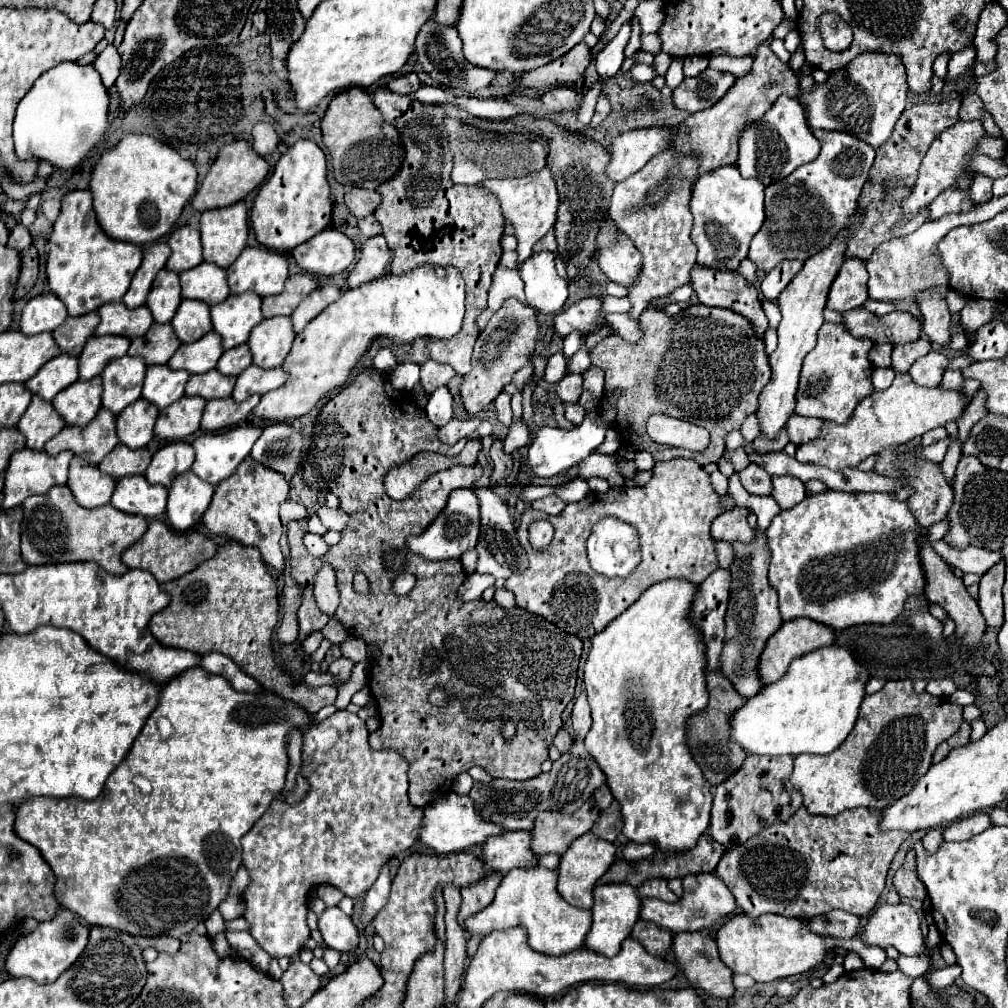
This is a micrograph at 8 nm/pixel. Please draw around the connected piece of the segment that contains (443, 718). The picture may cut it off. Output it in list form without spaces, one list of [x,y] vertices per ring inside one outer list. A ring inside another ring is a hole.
[[[365,367],[355,377],[355,381],[333,395],[317,415],[307,455],[341,455],[341,467],[337,467],[337,475],[333,475],[333,483],[329,483],[327,491],[339,497],[339,509],[349,515],[349,523],[341,531],[341,541],[329,547],[327,555],[323,557],[313,557],[307,553],[303,545],[303,531],[301,527],[295,527],[295,521],[287,525],[291,577],[301,585],[303,595],[301,607],[297,611],[299,637],[295,643],[281,647],[279,657],[287,663],[295,655],[299,645],[309,637],[309,633],[321,631],[329,623],[331,617],[321,613],[313,599],[313,585],[319,563],[331,563],[337,571],[337,589],[341,597],[333,619],[343,623],[349,635],[359,637],[367,645],[381,651],[381,655],[373,657],[369,663],[369,689],[377,701],[377,713],[381,719],[381,727],[369,735],[369,745],[371,749],[395,749],[409,761],[409,801],[415,807],[425,807],[437,797],[447,795],[453,787],[455,777],[475,765],[481,765],[491,777],[505,779],[531,779],[541,773],[541,763],[547,759],[547,749],[561,729],[561,713],[573,699],[583,643],[579,637],[561,631],[553,623],[525,609],[513,607],[511,611],[505,611],[497,607],[495,601],[485,603],[481,599],[463,603],[457,595],[457,589],[465,579],[465,571],[459,559],[429,563],[427,559],[407,551],[405,539],[411,535],[411,531],[423,531],[445,507],[447,497],[453,489],[473,487],[481,477],[481,467],[457,465],[431,475],[415,489],[411,497],[403,501],[387,497],[387,493],[383,491],[383,473],[387,473],[393,465],[407,461],[419,451],[455,455],[467,443],[465,437],[455,445],[439,441],[439,427],[435,427],[427,419],[425,411],[415,405],[415,399],[409,391],[397,391],[389,379],[391,375],[385,377],[381,371]],[[357,571],[365,573],[367,581],[371,583],[371,589],[367,593],[357,593],[353,589],[353,575]],[[399,573],[413,573],[417,577],[415,587],[405,597],[397,597],[391,591],[391,581]],[[435,687],[447,691],[451,703],[443,707],[429,703],[429,693]]]

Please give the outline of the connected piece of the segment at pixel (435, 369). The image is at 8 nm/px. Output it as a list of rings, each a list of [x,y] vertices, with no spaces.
[[[425,361],[421,365],[421,381],[425,385],[425,391],[435,391],[441,385],[447,385],[449,379],[455,375],[453,369],[449,369],[447,365],[437,365],[435,361]]]

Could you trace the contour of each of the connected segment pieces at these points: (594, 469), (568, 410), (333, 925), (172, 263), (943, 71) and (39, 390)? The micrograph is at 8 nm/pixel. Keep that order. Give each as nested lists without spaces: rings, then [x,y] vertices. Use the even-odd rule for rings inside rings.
[[[589,455],[589,459],[583,459],[581,463],[575,465],[577,469],[577,477],[581,479],[589,479],[589,477],[603,477],[607,479],[611,485],[621,487],[623,475],[617,471],[617,463],[615,463],[615,455]]]
[[[575,403],[575,405],[565,405],[565,417],[567,417],[571,423],[579,425],[579,423],[583,421],[583,417],[585,417],[585,409],[583,409],[579,403]]]
[[[327,907],[319,915],[319,931],[325,943],[341,953],[353,951],[359,943],[359,931],[349,915],[345,915],[339,907]]]
[[[187,225],[177,227],[169,235],[167,245],[171,247],[171,257],[165,265],[167,271],[181,273],[181,271],[187,271],[187,269],[197,267],[199,263],[203,263],[199,231],[193,229],[193,227],[187,227]]]
[[[943,53],[943,55],[939,55],[939,57],[935,59],[935,63],[933,63],[933,71],[935,71],[935,75],[939,75],[941,79],[945,79],[945,75],[947,75],[947,63],[949,63],[949,59],[951,59],[951,53]]]
[[[61,353],[47,361],[37,371],[37,375],[25,383],[25,387],[31,391],[31,395],[51,401],[59,391],[63,391],[75,381],[77,381],[77,357]]]

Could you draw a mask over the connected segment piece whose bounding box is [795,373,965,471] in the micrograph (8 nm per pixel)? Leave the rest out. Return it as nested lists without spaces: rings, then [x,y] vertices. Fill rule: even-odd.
[[[895,373],[895,379],[889,389],[875,391],[865,397],[853,411],[847,423],[823,421],[821,435],[805,445],[797,447],[797,461],[817,463],[835,471],[855,467],[859,461],[875,455],[877,451],[907,443],[915,437],[925,435],[929,429],[941,427],[951,419],[957,419],[965,407],[965,397],[959,391],[941,391],[939,387],[919,387],[911,381],[907,373]]]

